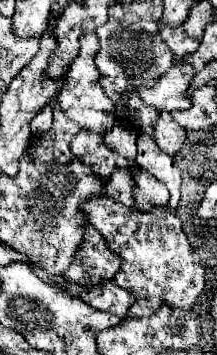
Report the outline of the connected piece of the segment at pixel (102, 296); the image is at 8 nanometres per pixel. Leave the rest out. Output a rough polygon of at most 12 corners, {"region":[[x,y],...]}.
{"region":[[31,264],[39,278],[59,284],[95,310],[127,318],[135,296],[115,282],[77,288]]}

